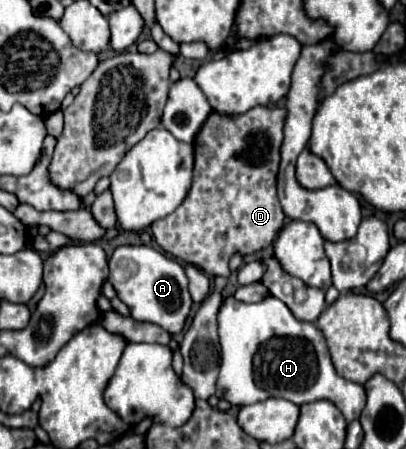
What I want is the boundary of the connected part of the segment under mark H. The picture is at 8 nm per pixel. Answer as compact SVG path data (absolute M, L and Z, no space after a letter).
M227 296L219 310L219 340L221 340L221 370L217 378L217 398L225 398L233 406L255 404L273 396L291 400L293 404L329 400L341 410L347 422L359 418L365 406L365 388L337 374L321 330L317 330L313 322L297 320L291 314L291 310L275 296L267 296L255 304L245 304L235 300L233 296Z

